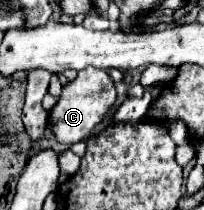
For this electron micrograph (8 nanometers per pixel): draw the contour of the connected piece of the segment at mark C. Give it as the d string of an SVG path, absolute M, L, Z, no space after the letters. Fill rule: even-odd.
M84 69L78 77L62 87L62 95L58 103L48 111L48 129L62 145L72 145L76 141L86 139L98 123L112 111L116 103L116 89L112 77L104 69Z

